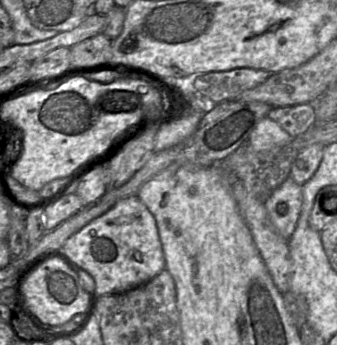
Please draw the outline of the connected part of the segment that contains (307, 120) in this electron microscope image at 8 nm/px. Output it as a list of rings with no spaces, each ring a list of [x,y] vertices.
[[[312,103],[272,107],[267,117],[278,123],[293,138],[317,121]]]

